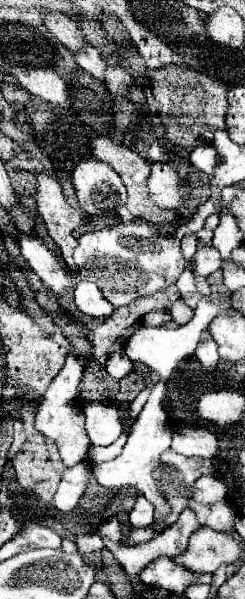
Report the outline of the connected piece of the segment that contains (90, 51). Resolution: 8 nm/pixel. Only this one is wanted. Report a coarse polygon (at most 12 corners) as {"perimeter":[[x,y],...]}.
{"perimeter":[[84,45],[74,53],[78,67],[104,79],[104,59],[92,47]]}

